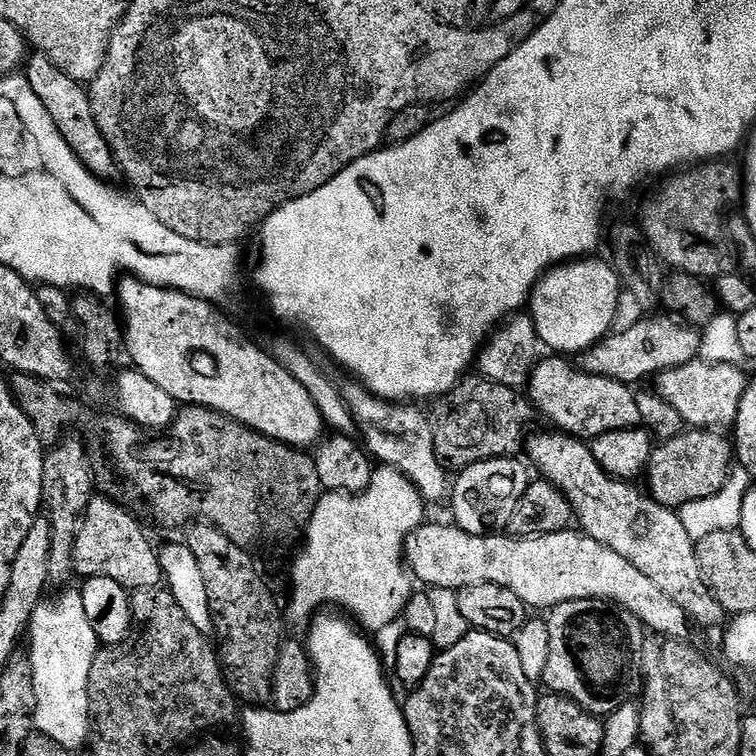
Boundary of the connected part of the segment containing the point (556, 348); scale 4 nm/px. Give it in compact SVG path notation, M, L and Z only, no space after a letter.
M581 258L557 264L532 289L530 315L545 349L552 348L548 350L556 354L579 354L612 332L622 281L607 259L596 259Z

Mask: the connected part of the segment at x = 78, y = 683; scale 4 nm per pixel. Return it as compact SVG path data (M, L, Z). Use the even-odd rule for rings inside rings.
M65 589L56 602L48 596L36 606L28 631L28 657L36 693L35 729L66 750L76 752L90 738L89 676L100 643L87 621L80 592L70 589Z

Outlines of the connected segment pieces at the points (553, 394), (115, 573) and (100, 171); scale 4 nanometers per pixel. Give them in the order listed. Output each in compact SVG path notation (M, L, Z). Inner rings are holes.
M556 354L549 357L549 360L544 358L537 363L526 385L526 395L532 401L535 411L553 420L556 423L553 425L559 431L591 442L602 434L610 434L610 430L641 427L636 392L629 385L614 378L586 374L571 359Z
M112 500L95 501L80 522L76 535L76 567L81 577L101 576L114 578L124 588L154 588L161 583L160 557L157 549L152 549L144 528L123 508Z
M39 54L27 57L22 68L22 75L27 78L30 90L38 94L42 106L46 106L50 118L54 118L54 126L58 126L58 134L66 138L66 146L74 150L82 166L86 166L86 170L93 172L99 180L111 181L113 179L111 176L117 175L118 172L116 160L112 156L110 146L102 138L102 132L98 130L94 122L94 110L90 106L88 88L81 81L70 78L70 74L58 70L58 66L50 62L50 58Z

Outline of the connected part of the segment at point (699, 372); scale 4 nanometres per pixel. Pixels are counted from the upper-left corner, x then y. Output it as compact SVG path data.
M691 360L686 366L671 368L655 377L654 390L678 414L682 414L688 428L706 428L709 432L724 432L736 423L739 404L746 394L749 377L743 367L734 364L707 364L705 360Z

